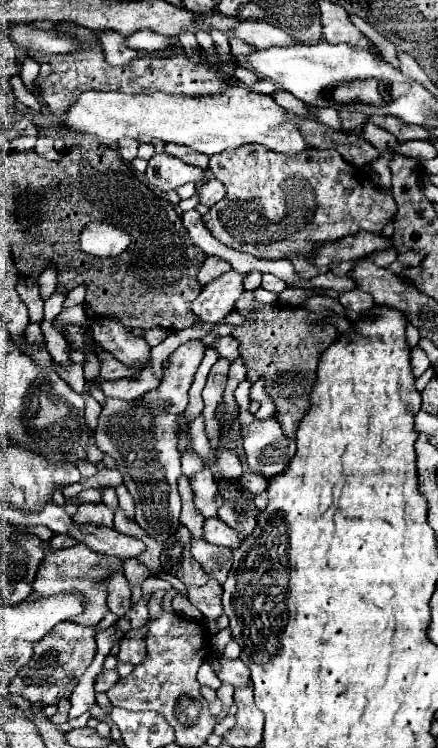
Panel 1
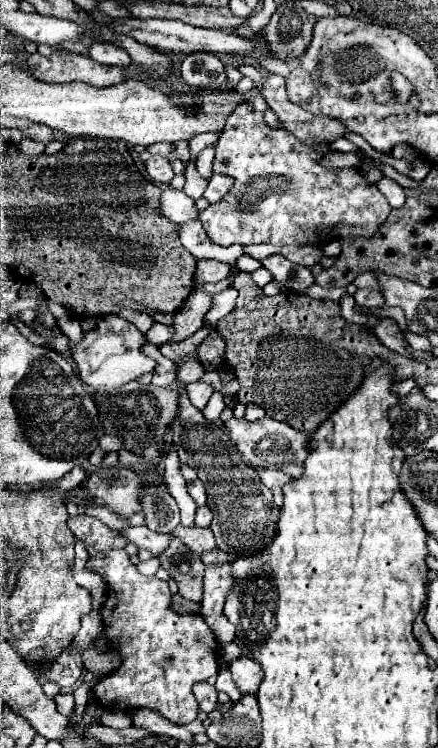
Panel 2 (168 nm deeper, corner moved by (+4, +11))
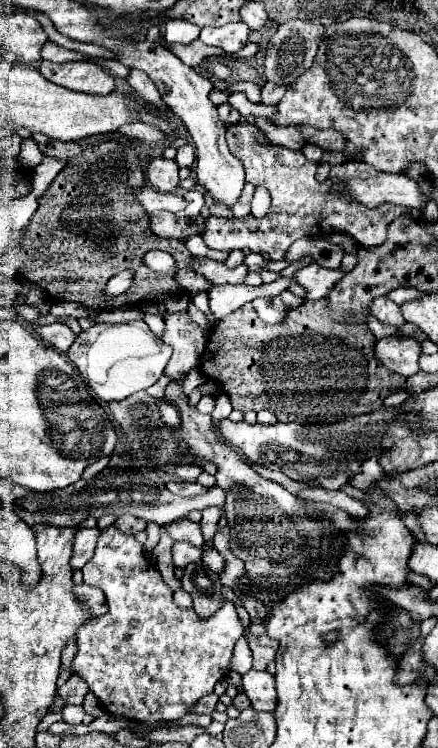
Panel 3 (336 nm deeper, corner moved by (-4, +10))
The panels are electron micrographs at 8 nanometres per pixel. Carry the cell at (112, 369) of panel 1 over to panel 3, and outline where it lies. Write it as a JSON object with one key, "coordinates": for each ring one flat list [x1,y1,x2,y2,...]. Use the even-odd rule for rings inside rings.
{"coordinates":[[163,375,156,383,150,386,146,392,151,396,154,396,157,400,161,400,164,397,164,391,168,383,168,378]]}

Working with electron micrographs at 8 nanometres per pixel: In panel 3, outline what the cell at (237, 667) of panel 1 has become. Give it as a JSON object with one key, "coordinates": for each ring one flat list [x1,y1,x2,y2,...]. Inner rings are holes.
{"coordinates":[[248,670,242,676,242,690,248,694,254,710,274,712,278,698,276,698,276,688,274,688,274,676,270,672]]}

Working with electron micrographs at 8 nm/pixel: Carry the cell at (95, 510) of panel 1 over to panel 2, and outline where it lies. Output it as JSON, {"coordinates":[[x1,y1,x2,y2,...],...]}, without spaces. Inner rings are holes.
{"coordinates":[[90,515,70,517,68,527,72,529,76,539,82,539,86,543,90,557,94,557,94,553,108,553,110,549,124,549,128,545,120,531,112,531,100,519]]}

